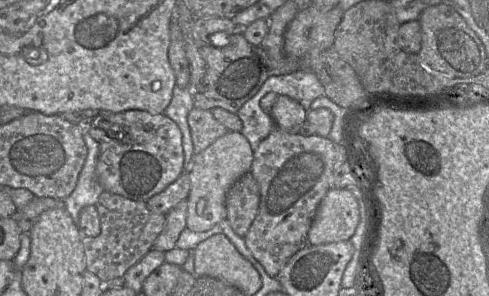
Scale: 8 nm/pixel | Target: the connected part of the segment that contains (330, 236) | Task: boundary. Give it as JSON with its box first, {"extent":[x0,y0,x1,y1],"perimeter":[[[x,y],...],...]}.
{"extent":[309,188,360,245],"perimeter":[[[331,188],[320,202],[309,229],[309,245],[350,240],[359,221],[360,206],[352,192]]]}

